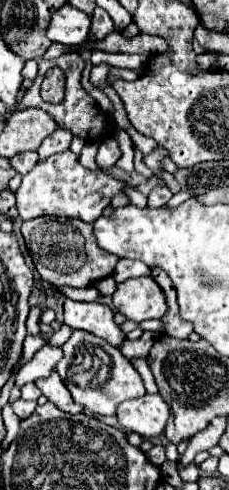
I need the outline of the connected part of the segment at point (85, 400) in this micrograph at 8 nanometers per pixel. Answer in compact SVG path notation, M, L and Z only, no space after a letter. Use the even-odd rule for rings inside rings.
M74 330L70 340L62 346L62 350L64 350L64 358L58 362L56 372L64 380L64 384L70 390L74 402L84 406L86 410L90 410L94 414L114 416L116 406L120 402L140 398L140 396L146 394L142 378L136 372L136 368L132 366L132 362L128 358L124 358L118 348L108 346L108 342L104 342L102 338L96 338L96 336L92 336L84 330ZM94 362L96 362L96 366L94 366ZM92 368L94 368L94 372L92 372ZM86 372L92 372L90 382L88 384L78 384L76 376L86 374Z

